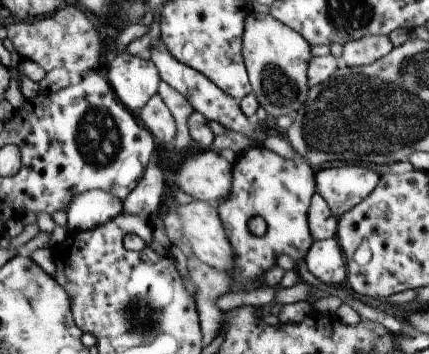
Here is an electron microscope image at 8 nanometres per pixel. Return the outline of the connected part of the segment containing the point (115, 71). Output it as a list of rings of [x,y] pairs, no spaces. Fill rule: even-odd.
[[[127,52],[109,57],[107,82],[115,98],[129,111],[140,111],[157,93],[160,78],[153,63]]]

